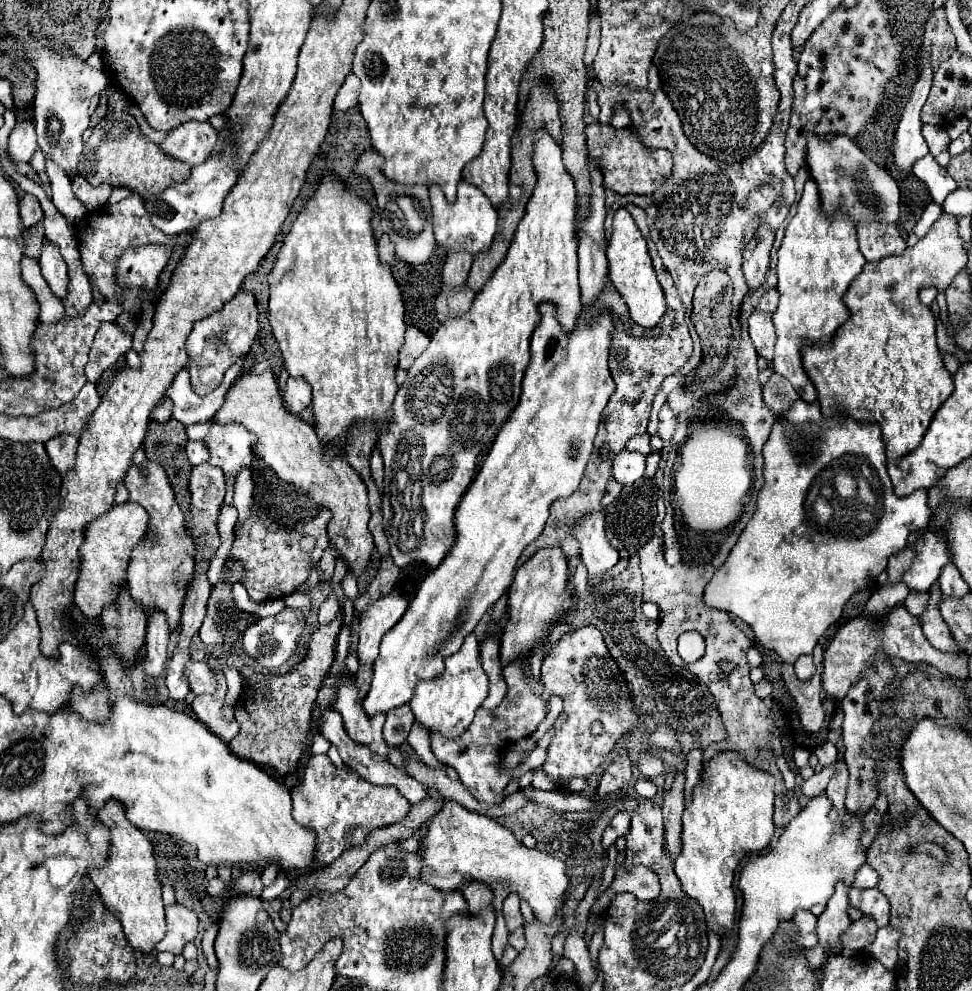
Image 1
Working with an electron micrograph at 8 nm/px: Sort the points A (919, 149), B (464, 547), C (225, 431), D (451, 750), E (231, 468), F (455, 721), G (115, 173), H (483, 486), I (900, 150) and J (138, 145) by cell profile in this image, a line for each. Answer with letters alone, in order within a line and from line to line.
A I
B H
C E
D
F
G J

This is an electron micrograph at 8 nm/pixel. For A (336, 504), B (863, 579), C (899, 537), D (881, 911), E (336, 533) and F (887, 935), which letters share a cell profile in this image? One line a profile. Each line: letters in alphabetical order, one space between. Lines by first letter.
A E
B C
D
F

